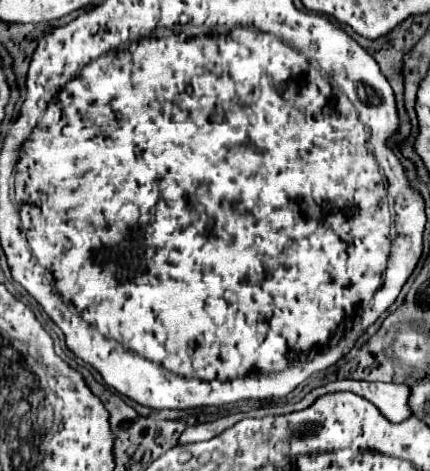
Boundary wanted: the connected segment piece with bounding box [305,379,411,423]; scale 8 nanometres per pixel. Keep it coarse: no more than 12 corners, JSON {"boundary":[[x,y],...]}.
{"boundary":[[333,381],[313,389],[305,407],[331,391],[371,401],[389,421],[403,421],[409,387],[395,383]]}

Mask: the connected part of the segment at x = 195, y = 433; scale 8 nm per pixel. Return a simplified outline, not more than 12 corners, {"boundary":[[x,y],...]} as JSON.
{"boundary":[[229,415],[211,423],[187,427],[179,443],[207,441],[245,415]]}

